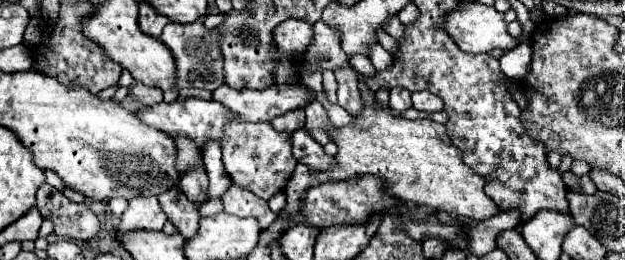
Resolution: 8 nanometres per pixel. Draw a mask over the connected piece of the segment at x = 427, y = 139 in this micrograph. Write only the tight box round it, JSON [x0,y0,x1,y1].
[277,89,499,221]

